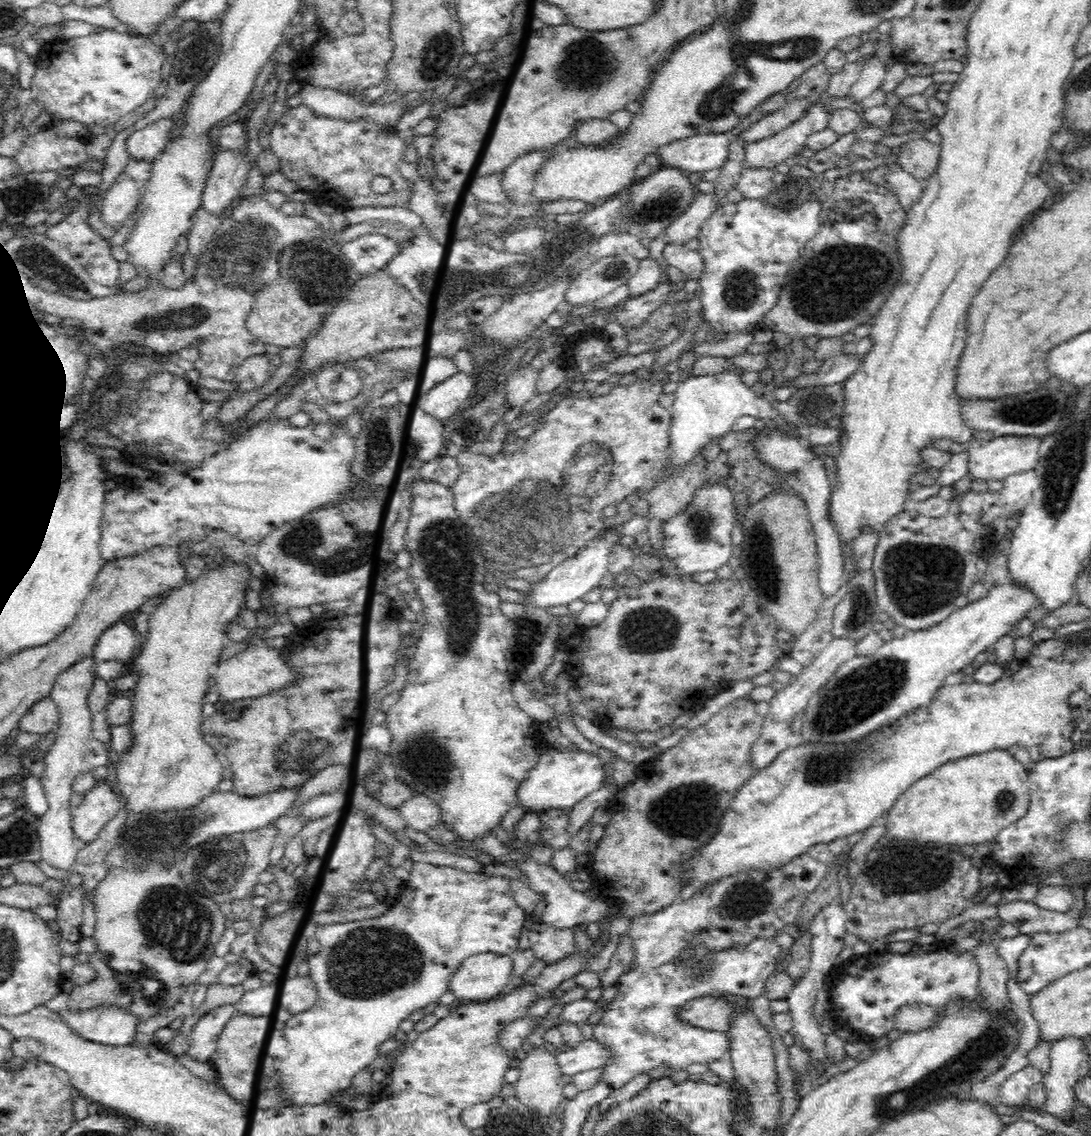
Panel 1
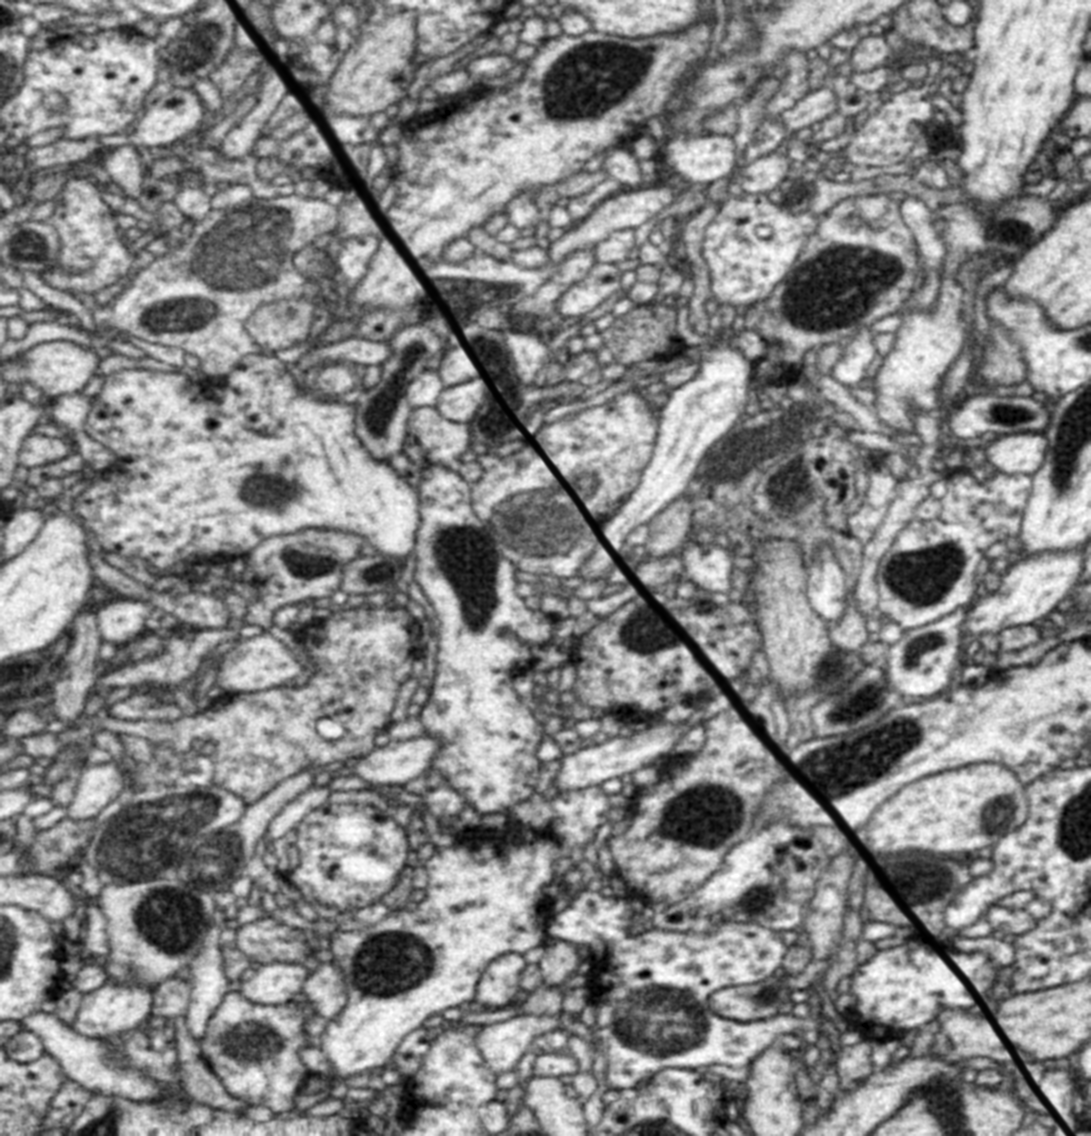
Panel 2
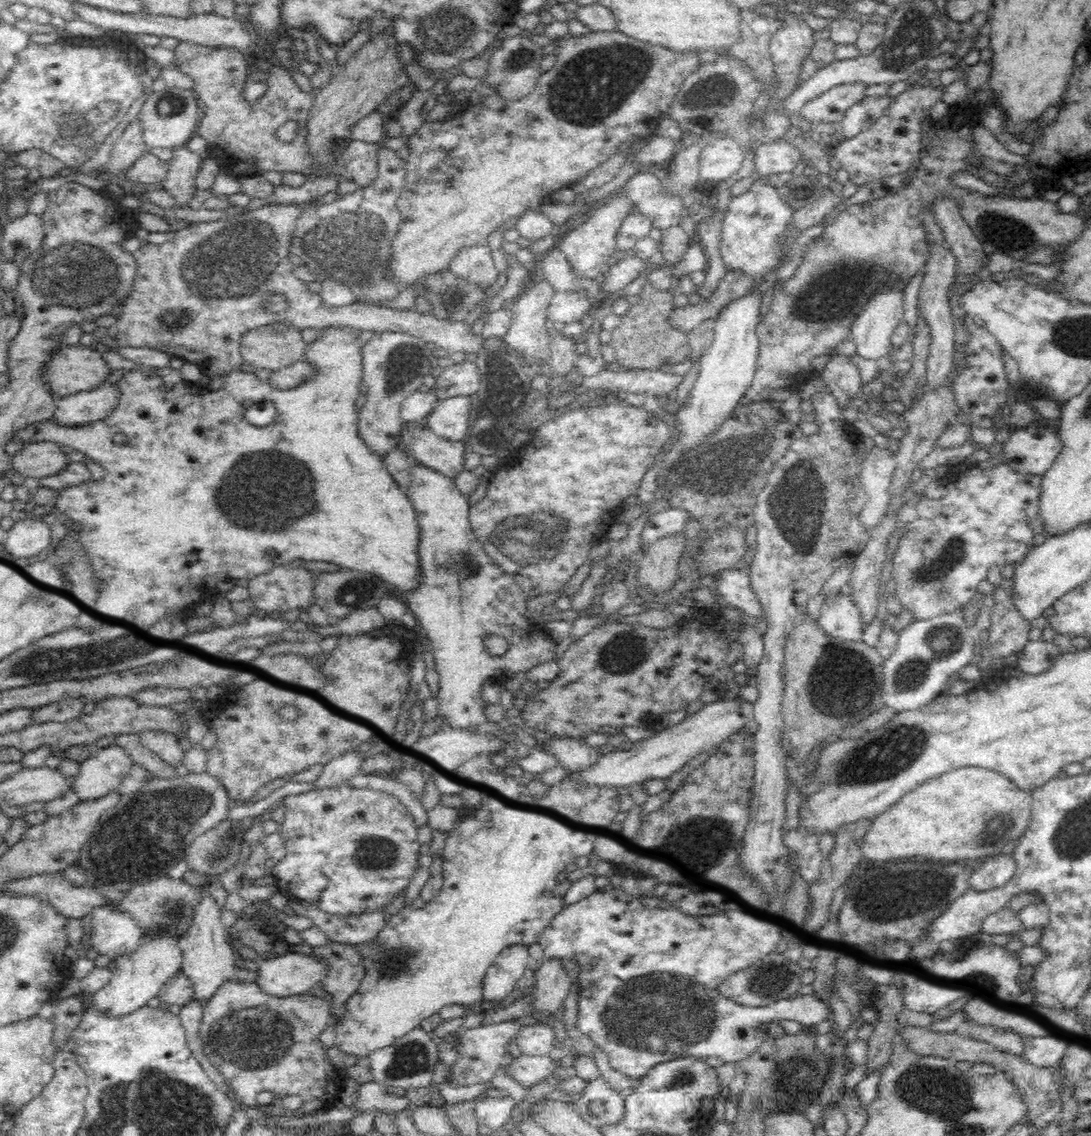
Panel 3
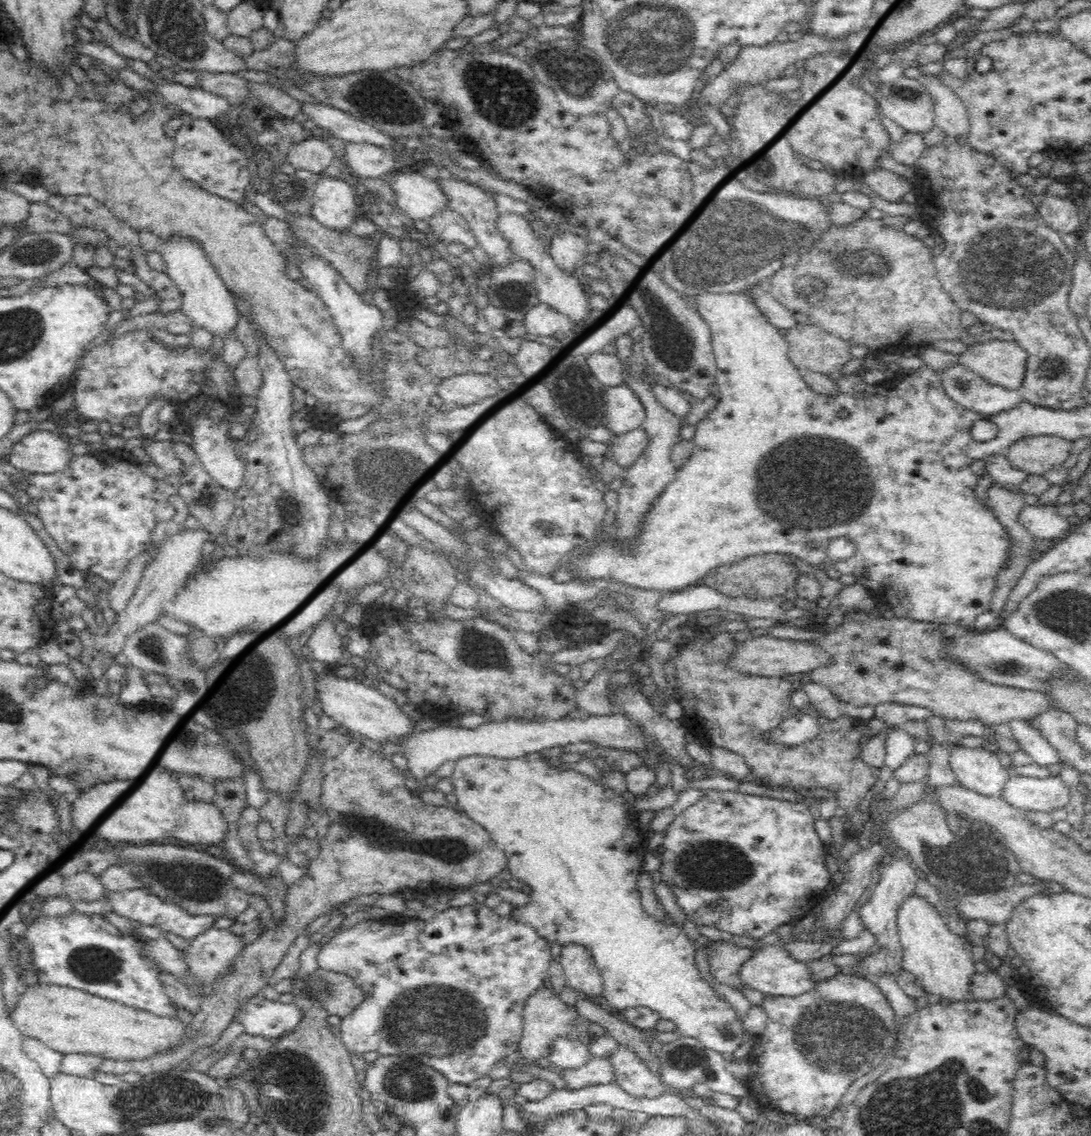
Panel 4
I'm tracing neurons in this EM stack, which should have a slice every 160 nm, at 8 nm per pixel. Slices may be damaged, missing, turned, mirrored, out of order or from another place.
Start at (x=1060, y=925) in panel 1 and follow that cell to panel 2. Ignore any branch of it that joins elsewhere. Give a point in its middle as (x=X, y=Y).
(x=1014, y=922)

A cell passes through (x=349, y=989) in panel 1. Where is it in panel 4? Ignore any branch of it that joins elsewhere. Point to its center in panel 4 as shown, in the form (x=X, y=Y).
(x=570, y=840)

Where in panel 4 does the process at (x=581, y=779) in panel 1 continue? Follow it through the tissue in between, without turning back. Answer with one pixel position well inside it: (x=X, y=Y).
(x=360, y=709)

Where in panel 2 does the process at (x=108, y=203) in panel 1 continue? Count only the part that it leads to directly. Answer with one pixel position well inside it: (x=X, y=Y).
(x=124, y=163)

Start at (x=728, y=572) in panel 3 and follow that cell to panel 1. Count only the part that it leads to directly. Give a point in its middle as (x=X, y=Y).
(x=699, y=538)

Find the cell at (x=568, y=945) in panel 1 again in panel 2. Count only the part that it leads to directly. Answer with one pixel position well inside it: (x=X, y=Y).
(x=560, y=961)

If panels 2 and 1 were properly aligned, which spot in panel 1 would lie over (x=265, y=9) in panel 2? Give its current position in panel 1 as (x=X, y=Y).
(x=284, y=2)

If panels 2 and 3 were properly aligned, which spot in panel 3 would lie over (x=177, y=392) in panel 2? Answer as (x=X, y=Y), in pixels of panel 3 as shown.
(x=170, y=399)

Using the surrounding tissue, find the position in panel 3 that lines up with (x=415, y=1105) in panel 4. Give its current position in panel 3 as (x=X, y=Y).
(x=678, y=1098)

